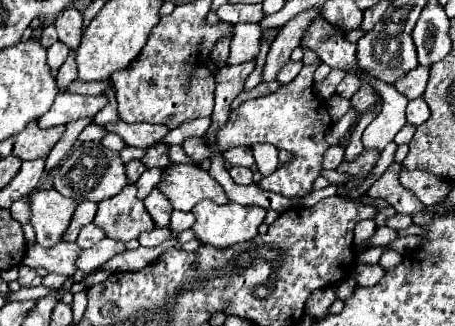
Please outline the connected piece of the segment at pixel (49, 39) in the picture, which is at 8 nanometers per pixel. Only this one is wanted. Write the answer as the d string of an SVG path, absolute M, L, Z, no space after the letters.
M53 24L45 25L44 27L46 28L43 28L40 42L43 47L48 49L54 42L58 41L58 35Z

